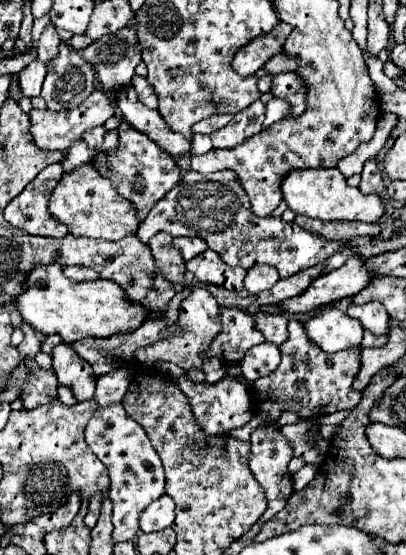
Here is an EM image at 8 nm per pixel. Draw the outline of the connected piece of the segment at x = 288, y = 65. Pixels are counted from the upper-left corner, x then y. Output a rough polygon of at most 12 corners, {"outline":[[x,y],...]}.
{"outline":[[286,53],[274,55],[266,63],[266,71],[276,75],[294,71],[298,59]]}

